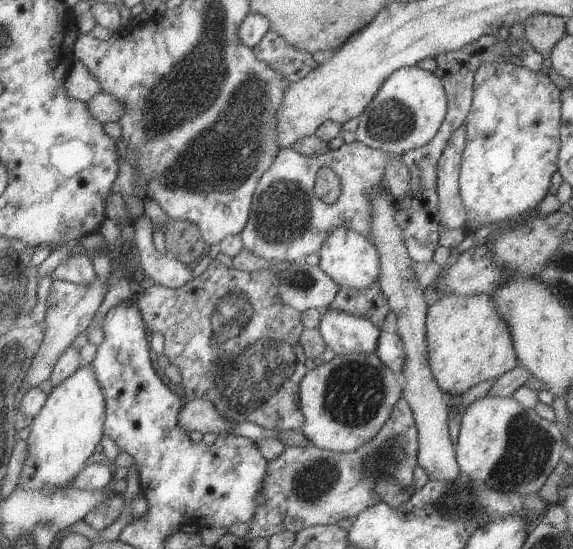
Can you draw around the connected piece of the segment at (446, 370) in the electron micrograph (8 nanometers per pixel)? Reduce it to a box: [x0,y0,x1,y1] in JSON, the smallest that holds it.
[425,294,518,394]

